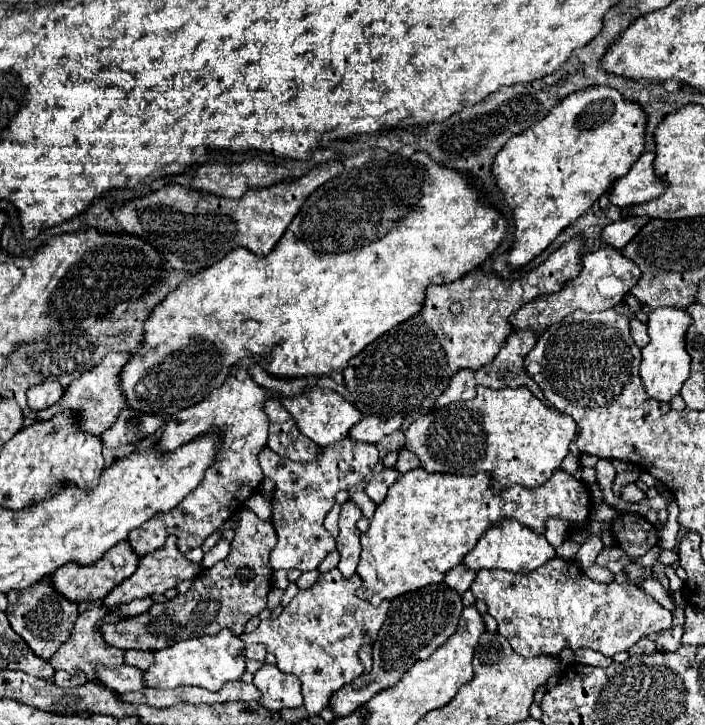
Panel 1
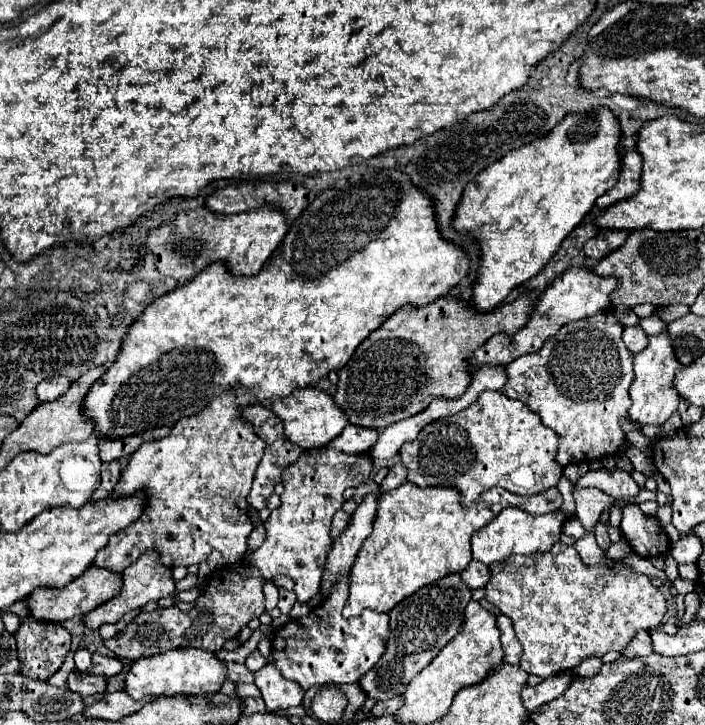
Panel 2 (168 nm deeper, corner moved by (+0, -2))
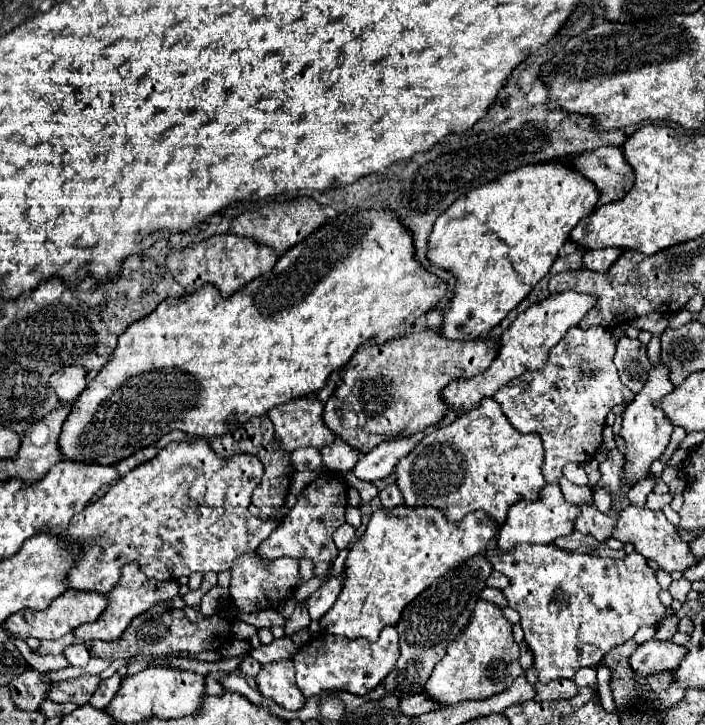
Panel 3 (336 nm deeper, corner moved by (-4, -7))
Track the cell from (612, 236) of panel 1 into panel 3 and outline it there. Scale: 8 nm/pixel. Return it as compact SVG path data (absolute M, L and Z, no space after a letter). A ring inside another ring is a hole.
M615 247L585 251L585 253L583 253L583 267L589 269L589 271L605 273L605 271L609 271L609 267L619 259L621 253L623 253L623 251L621 251L621 249L615 249Z

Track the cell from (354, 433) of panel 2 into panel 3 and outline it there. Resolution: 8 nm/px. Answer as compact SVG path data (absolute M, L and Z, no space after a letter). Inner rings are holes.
M335 439L331 445L325 445L319 449L323 465L331 471L339 471L339 473L347 473L351 471L351 467L355 467L357 459L361 457L359 451L351 451L351 447L347 447L343 441Z

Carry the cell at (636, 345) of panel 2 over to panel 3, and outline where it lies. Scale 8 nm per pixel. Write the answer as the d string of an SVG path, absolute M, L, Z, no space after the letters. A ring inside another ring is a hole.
M621 337L617 343L615 359L613 359L621 383L635 393L635 389L641 389L647 381L647 373L651 369L651 363L647 359L647 349L637 341L629 337Z

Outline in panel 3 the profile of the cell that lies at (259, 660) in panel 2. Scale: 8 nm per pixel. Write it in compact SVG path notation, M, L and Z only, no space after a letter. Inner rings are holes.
M251 655L243 657L243 661L241 661L239 667L237 667L237 671L239 671L241 675L245 675L245 677L255 677L255 675L259 673L259 669L261 669L261 663L255 661Z

